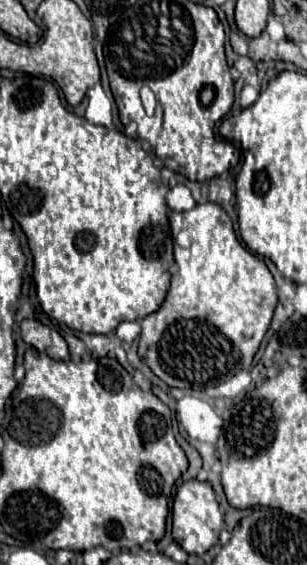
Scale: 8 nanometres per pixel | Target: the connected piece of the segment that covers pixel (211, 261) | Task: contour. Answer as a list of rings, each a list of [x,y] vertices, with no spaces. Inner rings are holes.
[[[212,202],[196,204],[194,210],[170,214],[170,226],[172,226],[172,236],[174,236],[174,260],[176,260],[178,270],[172,274],[172,286],[170,286],[170,292],[168,292],[164,304],[160,306],[160,310],[146,316],[144,320],[140,320],[142,332],[140,332],[140,342],[138,342],[138,356],[168,386],[180,388],[180,390],[190,388],[194,392],[204,392],[208,386],[218,386],[218,384],[226,382],[228,378],[232,378],[234,374],[238,374],[240,370],[248,370],[252,366],[254,354],[260,348],[260,342],[262,342],[262,338],[270,326],[270,320],[272,320],[272,314],[276,308],[276,284],[274,284],[274,278],[272,278],[268,266],[238,242],[234,228],[232,228],[232,220],[228,218],[228,214],[218,204],[212,204]]]

